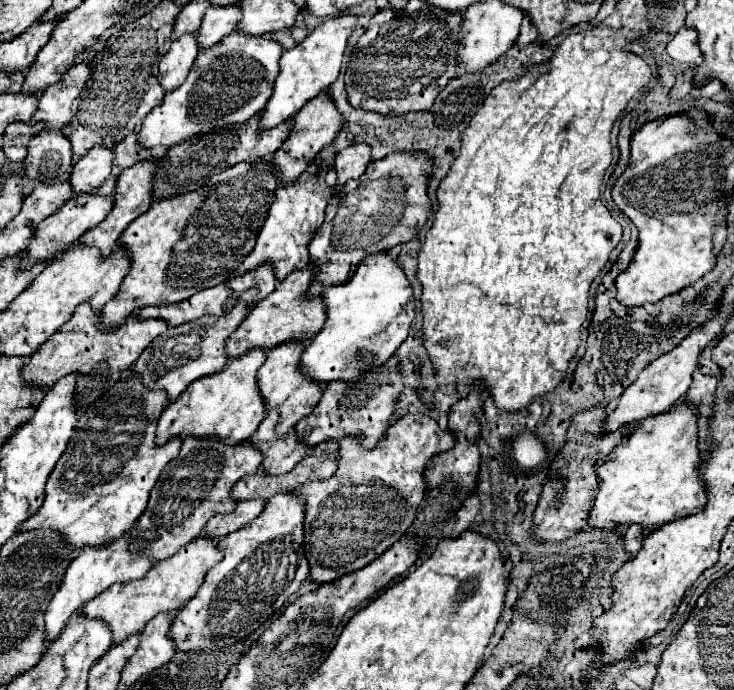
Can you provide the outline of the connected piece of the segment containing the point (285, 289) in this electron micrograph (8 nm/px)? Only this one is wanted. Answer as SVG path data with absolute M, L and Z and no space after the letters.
M308 267L302 271L292 271L292 275L288 275L282 283L278 283L276 289L266 299L262 299L258 305L252 307L252 311L248 311L240 327L226 339L226 355L234 359L234 357L242 357L244 353L256 347L268 351L288 341L310 341L312 335L316 335L316 331L320 331L320 327L326 321L324 301L320 297L318 299L306 297L306 289L312 277L314 271L312 267Z

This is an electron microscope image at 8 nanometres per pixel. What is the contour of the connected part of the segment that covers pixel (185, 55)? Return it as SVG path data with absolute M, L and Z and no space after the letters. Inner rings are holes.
M182 35L180 39L172 41L172 47L160 59L160 73L158 73L160 85L166 91L172 91L184 83L196 59L196 53L198 53L196 35Z

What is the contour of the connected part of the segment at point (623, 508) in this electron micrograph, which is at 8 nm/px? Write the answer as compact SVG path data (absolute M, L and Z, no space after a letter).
M678 403L664 415L638 423L626 443L620 443L598 467L598 495L590 509L588 527L616 529L618 525L640 525L648 531L664 523L694 515L706 505L706 487L698 477L700 451L696 441L698 415L694 407Z

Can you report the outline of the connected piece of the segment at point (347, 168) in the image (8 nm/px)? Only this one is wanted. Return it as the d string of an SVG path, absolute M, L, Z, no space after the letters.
M364 143L352 145L336 153L334 169L338 173L338 185L344 185L348 179L360 177L370 163L370 147Z

